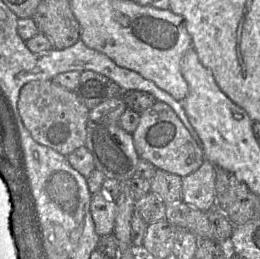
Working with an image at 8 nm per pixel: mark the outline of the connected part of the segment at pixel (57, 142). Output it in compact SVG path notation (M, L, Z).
M52 80L31 81L20 91L18 109L26 129L37 143L63 156L85 146L90 110L74 91L61 87Z

